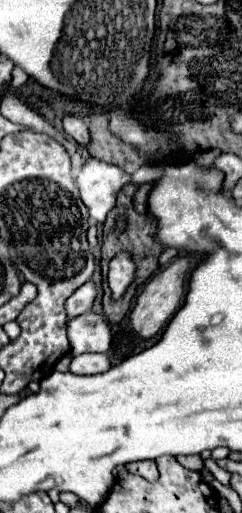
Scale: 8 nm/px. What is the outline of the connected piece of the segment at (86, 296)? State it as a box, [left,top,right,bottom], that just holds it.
[66,280,96,316]

